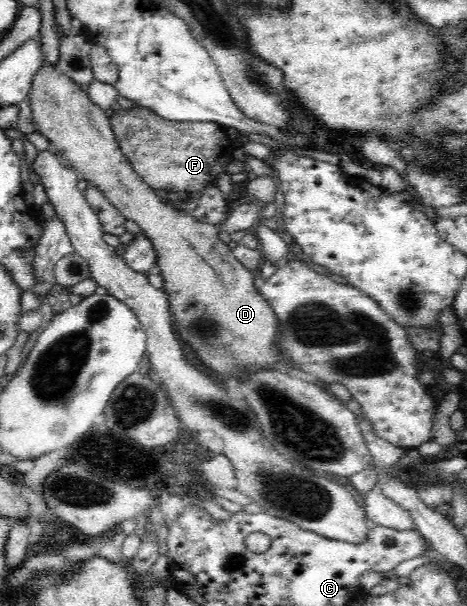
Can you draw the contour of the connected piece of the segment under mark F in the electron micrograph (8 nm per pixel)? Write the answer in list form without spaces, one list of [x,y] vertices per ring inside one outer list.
[[[138,106],[130,110],[120,109],[110,117],[110,122],[122,152],[143,181],[153,189],[177,199],[179,191],[188,191],[194,195],[190,200],[182,199],[184,204],[196,202],[205,185],[217,186],[217,180],[222,174],[228,173],[228,165],[233,161],[235,146],[225,127],[211,121],[171,121]]]

